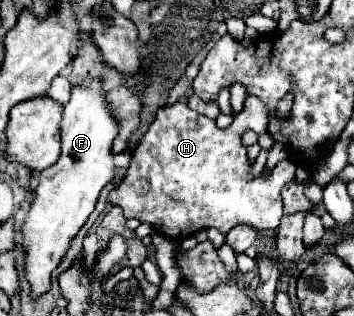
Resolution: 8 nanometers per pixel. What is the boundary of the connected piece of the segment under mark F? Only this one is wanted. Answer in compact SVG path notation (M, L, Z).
M91 78L85 84L73 86L61 122L61 156L57 164L41 172L41 182L35 188L35 200L23 224L23 248L27 252L25 276L31 282L33 298L49 292L51 272L65 256L71 238L93 212L101 188L115 176L111 146L119 134L119 122L105 96L107 90L101 78Z

